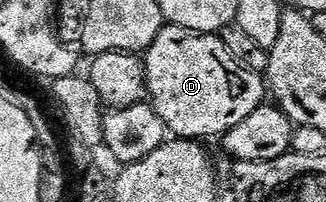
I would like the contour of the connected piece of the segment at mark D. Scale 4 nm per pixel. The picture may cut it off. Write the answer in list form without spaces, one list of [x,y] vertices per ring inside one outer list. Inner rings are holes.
[[[165,24],[143,60],[150,105],[177,139],[219,139],[265,105],[265,79],[243,70],[216,34],[194,34],[181,26]]]

